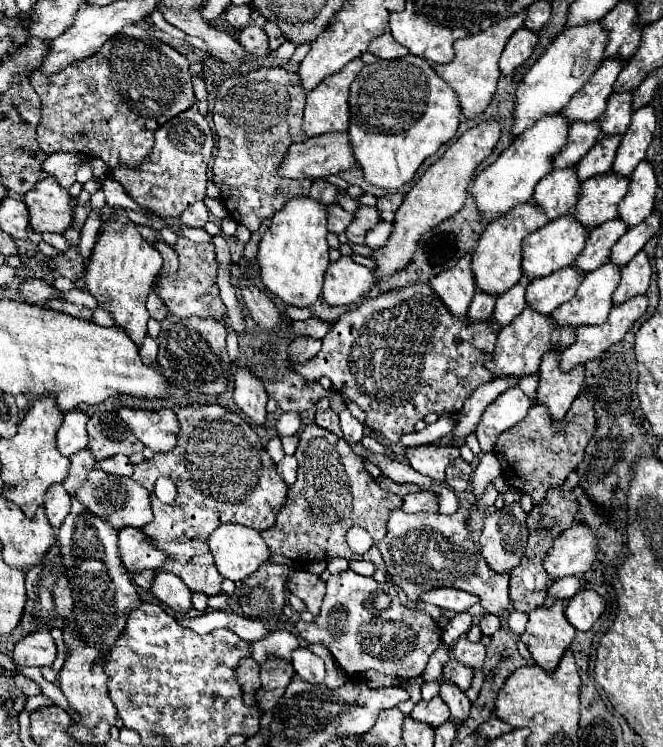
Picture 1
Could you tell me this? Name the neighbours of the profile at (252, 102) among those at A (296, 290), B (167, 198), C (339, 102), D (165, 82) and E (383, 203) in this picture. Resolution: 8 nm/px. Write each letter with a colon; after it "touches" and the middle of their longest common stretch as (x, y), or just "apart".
A: touches (286, 202)
B: touches (210, 167)
C: touches (302, 115)
D: apart
E: apart

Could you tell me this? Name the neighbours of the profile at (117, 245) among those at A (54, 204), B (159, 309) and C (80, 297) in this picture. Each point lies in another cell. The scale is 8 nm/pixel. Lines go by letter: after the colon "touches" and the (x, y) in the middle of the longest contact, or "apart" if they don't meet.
A: apart
B: touches (147, 297)
C: touches (92, 295)

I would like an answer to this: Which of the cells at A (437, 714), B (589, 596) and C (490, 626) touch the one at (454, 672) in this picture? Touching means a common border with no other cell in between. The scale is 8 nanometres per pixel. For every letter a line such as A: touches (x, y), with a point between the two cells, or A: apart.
A: apart
B: apart
C: apart

